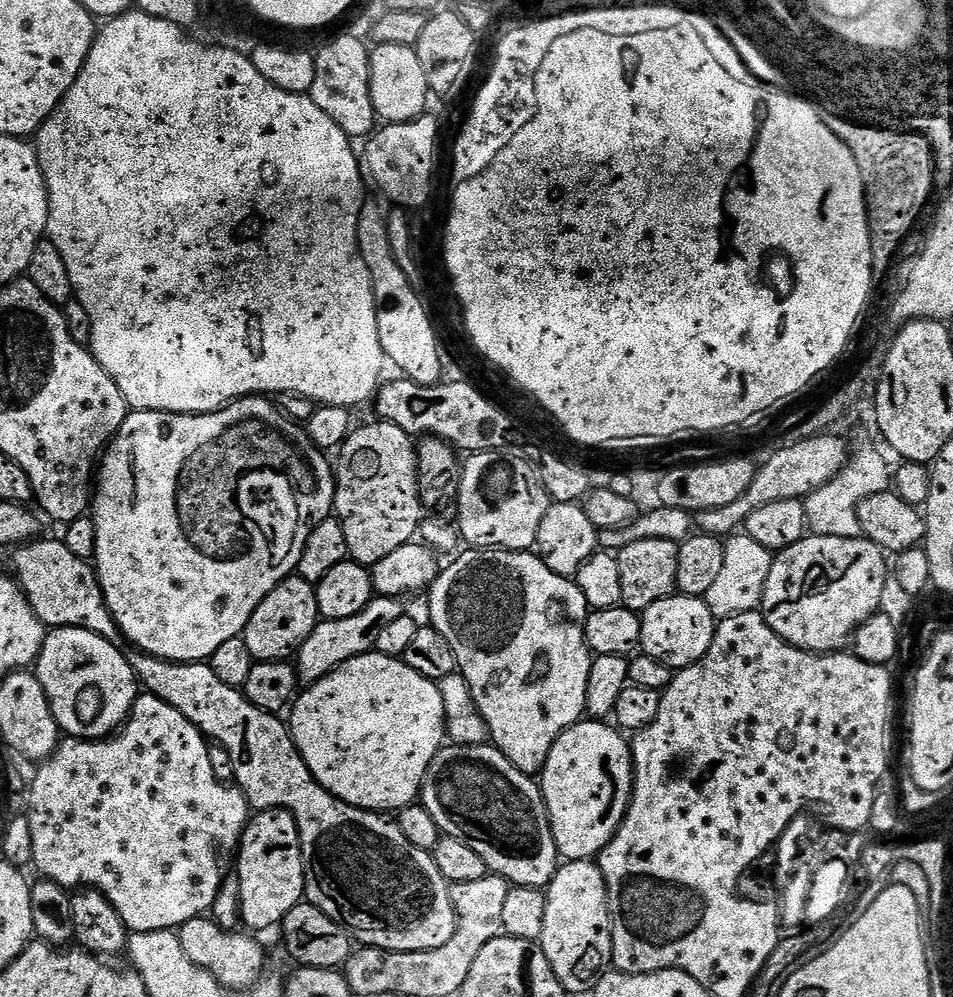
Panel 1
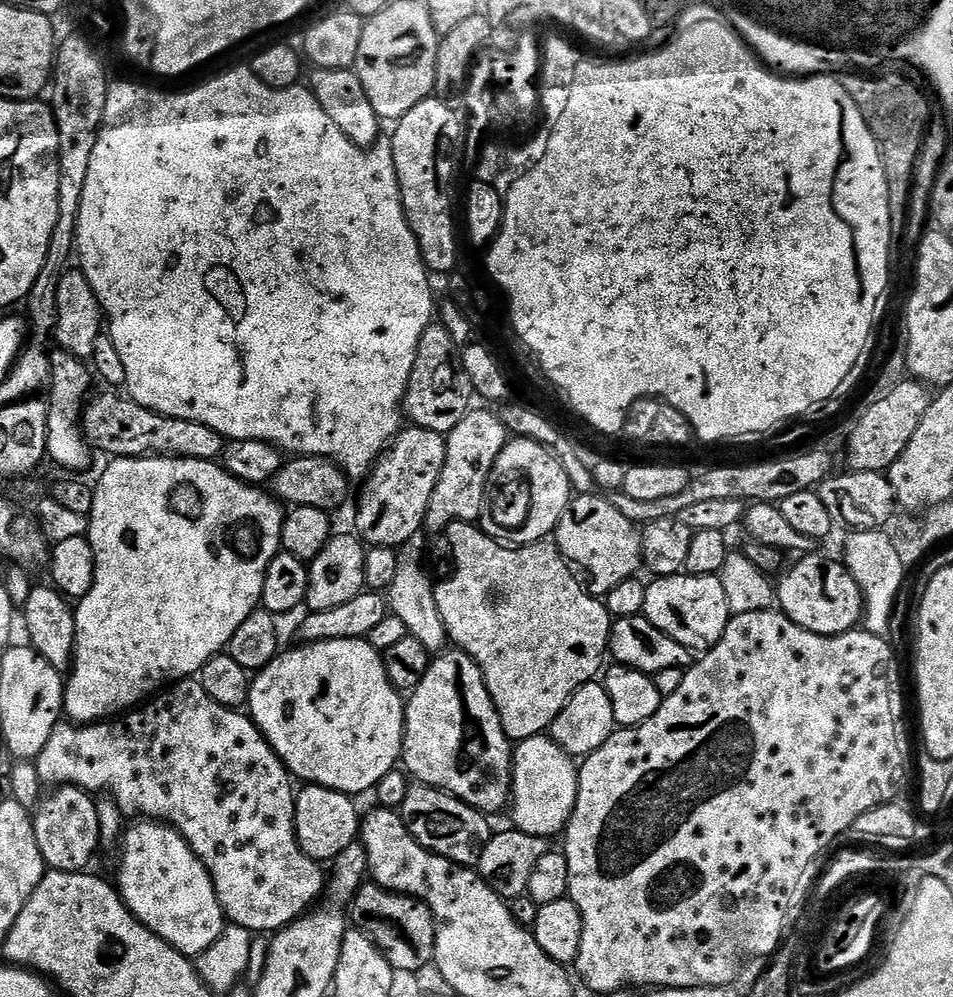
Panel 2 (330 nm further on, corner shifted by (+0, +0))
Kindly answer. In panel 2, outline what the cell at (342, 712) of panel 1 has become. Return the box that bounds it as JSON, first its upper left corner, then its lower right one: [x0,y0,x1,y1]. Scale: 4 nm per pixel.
[247,639,405,794]

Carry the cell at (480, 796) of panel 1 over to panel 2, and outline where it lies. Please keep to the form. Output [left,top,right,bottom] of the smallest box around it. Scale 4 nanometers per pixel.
[401,650,513,814]

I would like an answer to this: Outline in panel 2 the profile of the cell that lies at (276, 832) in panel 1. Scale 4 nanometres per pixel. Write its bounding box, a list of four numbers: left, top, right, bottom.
[296,784,362,862]

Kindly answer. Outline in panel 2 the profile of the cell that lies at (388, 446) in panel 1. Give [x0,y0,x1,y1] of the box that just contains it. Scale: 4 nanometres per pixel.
[356,426,446,549]

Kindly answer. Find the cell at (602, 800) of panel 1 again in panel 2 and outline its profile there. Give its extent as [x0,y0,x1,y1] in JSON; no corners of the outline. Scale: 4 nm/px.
[511,734,579,837]

